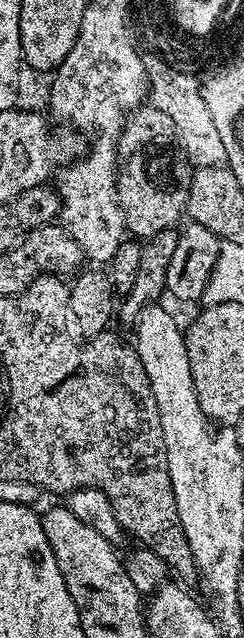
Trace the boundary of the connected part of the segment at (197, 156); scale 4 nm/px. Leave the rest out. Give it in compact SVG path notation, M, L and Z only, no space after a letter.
M158 71L154 77L154 100L157 100L159 110L166 109L168 118L172 118L178 143L194 168L221 168L226 164L224 141L216 131L216 122L212 122L202 86L196 85L193 80L177 76L177 73Z

